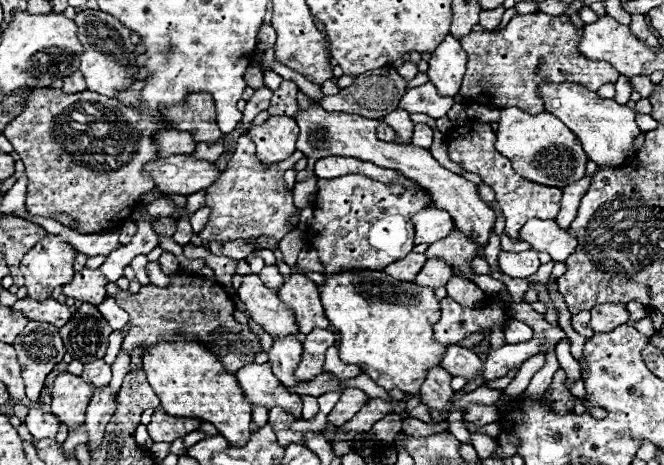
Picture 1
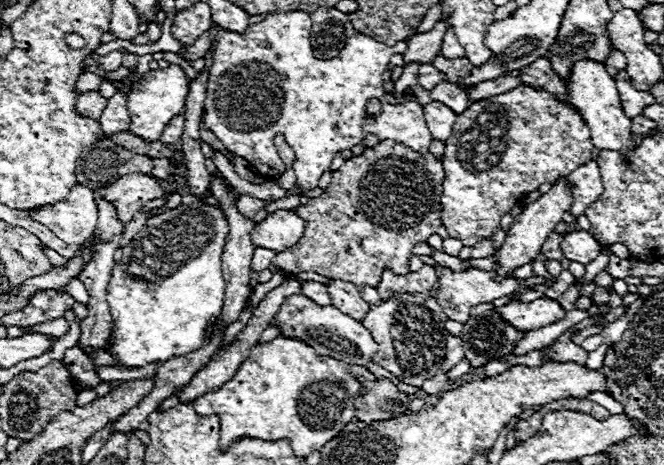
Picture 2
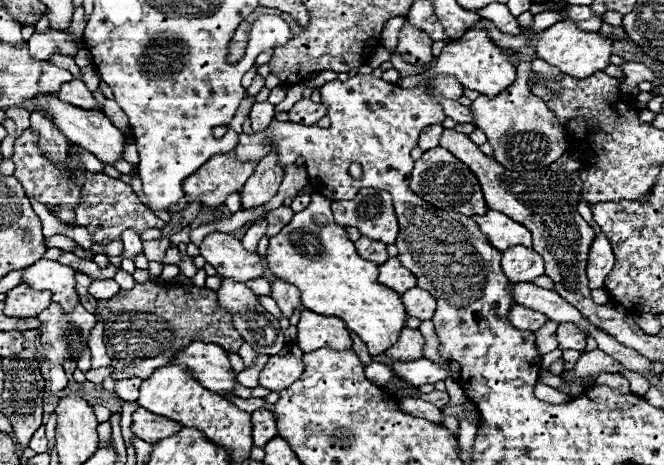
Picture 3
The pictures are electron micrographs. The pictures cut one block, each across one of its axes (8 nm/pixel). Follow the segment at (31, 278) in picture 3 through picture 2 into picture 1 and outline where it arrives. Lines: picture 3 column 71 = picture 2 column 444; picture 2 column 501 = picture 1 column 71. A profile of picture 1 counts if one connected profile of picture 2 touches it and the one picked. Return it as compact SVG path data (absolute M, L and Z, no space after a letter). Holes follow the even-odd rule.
M84 268L82 272L74 274L72 282L64 284L64 296L98 306L100 300L106 298L106 284L108 280L100 274L100 270Z

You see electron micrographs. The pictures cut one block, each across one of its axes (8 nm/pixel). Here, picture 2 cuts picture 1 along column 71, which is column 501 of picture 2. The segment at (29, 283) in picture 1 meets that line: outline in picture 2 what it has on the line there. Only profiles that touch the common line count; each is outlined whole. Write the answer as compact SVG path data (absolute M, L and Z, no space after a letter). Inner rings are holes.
M560 178L556 184L552 184L552 190L542 194L536 202L528 204L524 208L524 212L520 216L514 218L510 230L506 232L506 240L500 248L494 250L494 258L498 262L498 270L496 270L496 280L504 280L504 276L512 276L512 272L528 262L534 262L534 258L540 254L542 244L546 242L548 234L554 230L554 226L562 220L562 214L570 208L572 204L572 196L570 196L570 188L566 186L566 180Z

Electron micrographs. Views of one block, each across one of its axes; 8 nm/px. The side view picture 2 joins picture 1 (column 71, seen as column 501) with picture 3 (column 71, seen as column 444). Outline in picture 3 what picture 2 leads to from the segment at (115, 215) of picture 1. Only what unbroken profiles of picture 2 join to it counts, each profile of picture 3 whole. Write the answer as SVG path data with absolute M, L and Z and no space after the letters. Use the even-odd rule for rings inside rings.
M28 128L28 130L24 130L24 132L18 136L18 140L14 142L14 156L12 156L12 160L14 160L14 164L16 164L14 176L20 180L20 184L22 184L24 192L26 192L26 196L28 196L28 198L34 198L34 200L40 202L40 204L44 204L44 206L52 212L52 216L56 216L62 224L66 224L66 226L76 226L76 224L74 224L74 208L82 202L80 190L82 190L82 186L84 186L84 180L86 180L86 178L84 178L86 168L82 166L80 158L78 158L72 150L68 150L68 160L66 160L64 166L50 162L50 160L44 156L44 152L38 148L38 134L36 134L32 128ZM72 170L76 170L76 178L68 176Z

